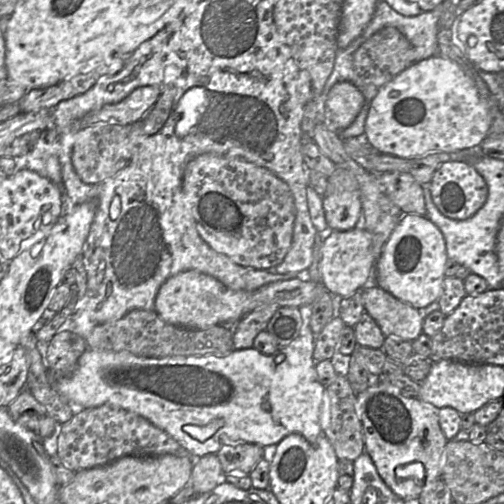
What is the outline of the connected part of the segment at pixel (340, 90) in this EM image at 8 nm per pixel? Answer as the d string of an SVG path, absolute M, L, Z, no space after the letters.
M347 81L337 82L330 89L325 103L325 123L332 123L339 130L349 127L364 105L364 96Z

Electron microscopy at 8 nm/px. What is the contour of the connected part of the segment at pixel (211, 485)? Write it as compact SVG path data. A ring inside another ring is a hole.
M208 454L195 459L190 484L198 495L212 491L220 484L224 473L216 454Z

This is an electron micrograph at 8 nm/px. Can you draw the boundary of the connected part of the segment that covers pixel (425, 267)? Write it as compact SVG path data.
M404 214L376 261L375 283L397 299L416 309L424 309L443 292L447 260L446 243L440 229L426 216Z

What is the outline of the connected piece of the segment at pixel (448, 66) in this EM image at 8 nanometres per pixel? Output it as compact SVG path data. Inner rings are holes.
M439 54L407 67L373 98L364 134L379 153L400 158L480 147L489 134L490 114L473 79L456 62Z

